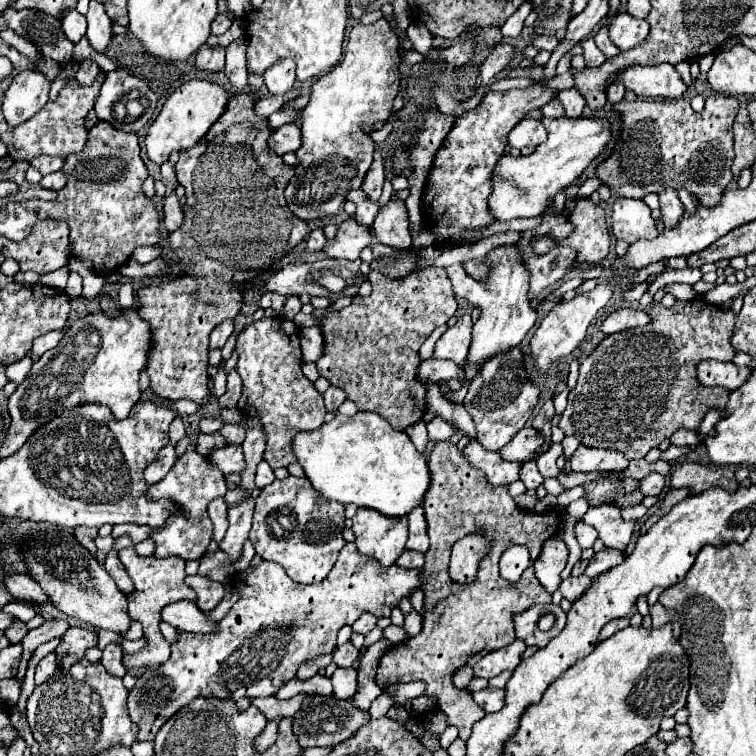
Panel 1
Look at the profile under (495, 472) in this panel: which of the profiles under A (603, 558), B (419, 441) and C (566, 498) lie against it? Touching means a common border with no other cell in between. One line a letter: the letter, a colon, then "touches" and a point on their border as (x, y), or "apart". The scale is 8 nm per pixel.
A: apart
B: apart
C: apart

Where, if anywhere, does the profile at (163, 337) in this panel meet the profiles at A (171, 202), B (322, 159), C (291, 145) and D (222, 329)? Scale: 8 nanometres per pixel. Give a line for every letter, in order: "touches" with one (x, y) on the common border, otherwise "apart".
A: touches (182, 221)
B: touches (287, 204)
C: touches (270, 147)
D: touches (215, 327)

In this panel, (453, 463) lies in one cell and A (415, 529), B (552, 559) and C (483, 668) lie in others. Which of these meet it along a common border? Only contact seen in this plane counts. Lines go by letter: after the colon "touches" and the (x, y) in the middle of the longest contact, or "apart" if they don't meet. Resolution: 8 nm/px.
A: touches (426, 529)
B: touches (534, 569)
C: touches (501, 647)

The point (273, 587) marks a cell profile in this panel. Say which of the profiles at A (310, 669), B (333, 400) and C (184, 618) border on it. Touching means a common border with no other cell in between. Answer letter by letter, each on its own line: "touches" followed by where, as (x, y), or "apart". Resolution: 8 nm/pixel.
A: touches (310, 659)
B: apart
C: touches (200, 632)

